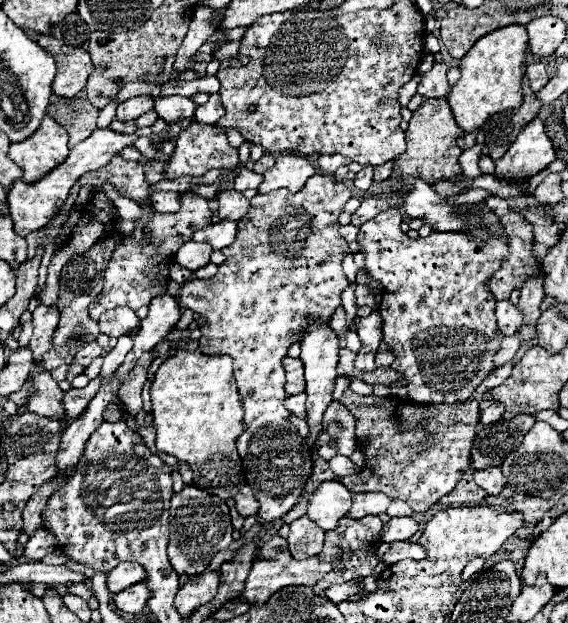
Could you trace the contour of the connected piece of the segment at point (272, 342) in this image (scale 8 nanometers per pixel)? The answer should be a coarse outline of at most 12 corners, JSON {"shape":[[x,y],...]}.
{"shape":[[342,181],[250,199],[180,307],[230,355],[236,449],[262,523],[296,505],[312,451],[282,359],[348,287]]}

